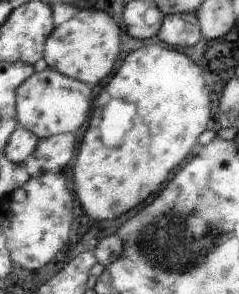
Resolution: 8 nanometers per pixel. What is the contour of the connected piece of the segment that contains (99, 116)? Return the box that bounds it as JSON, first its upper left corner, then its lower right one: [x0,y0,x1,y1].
[75,45,213,221]

